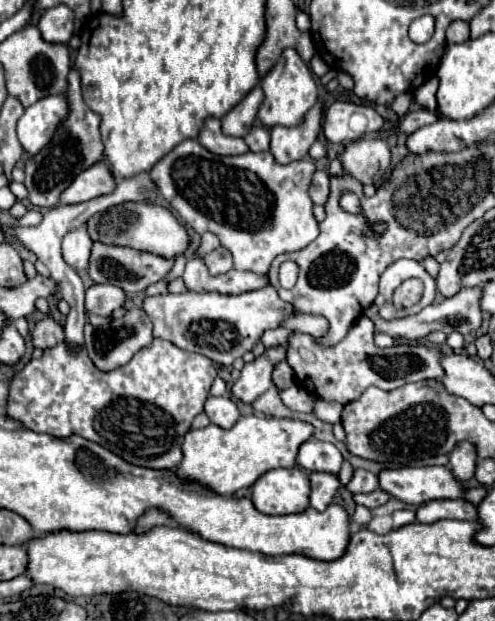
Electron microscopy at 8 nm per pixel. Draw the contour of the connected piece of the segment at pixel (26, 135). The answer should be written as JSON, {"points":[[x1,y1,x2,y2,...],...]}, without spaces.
{"points":[[65,94,45,96,25,108,25,114,17,122,17,136,25,152,41,152,49,144,49,138,53,138,53,130,65,120,65,114,69,114]]}

